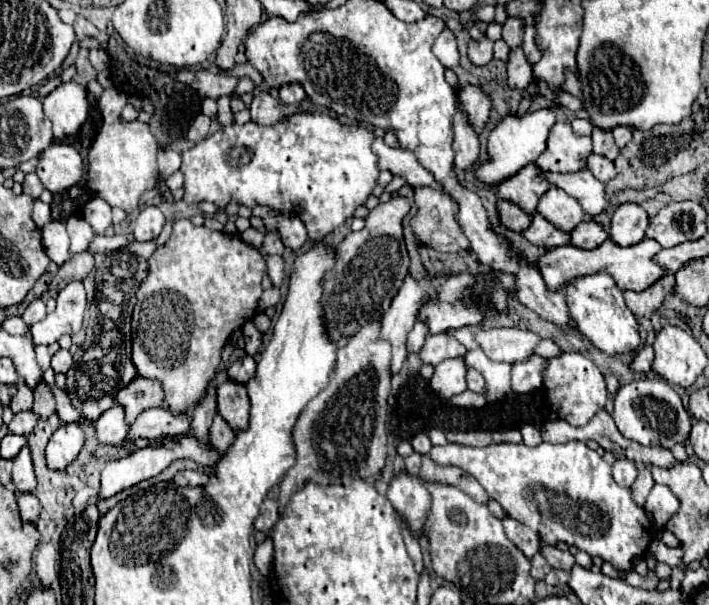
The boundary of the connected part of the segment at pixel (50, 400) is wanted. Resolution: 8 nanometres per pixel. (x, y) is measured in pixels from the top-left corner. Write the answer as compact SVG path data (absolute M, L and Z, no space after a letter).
M44 381L38 383L38 387L34 391L32 411L36 411L38 419L48 419L48 415L54 413L54 395L50 393L50 389L48 389L48 385Z

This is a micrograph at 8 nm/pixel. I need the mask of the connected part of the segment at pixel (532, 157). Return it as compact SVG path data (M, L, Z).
M558 105L534 111L534 113L526 113L520 119L514 117L514 115L504 117L504 121L498 123L496 129L488 137L488 155L490 155L490 161L476 169L476 177L480 181L484 181L484 183L498 185L504 177L512 177L524 165L528 165L530 161L536 161L536 157L546 149L546 139L548 139L550 127L556 123L556 109L558 109Z

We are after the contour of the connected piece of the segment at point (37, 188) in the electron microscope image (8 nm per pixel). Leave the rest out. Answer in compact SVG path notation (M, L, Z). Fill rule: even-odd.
M28 173L28 175L26 175L26 181L22 183L22 191L24 191L26 195L30 195L32 199L38 199L40 193L44 191L44 185L40 183L40 179L38 179L36 173Z

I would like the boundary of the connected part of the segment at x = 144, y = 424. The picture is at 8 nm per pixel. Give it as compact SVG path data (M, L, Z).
M156 407L156 409L142 411L136 417L136 421L130 425L126 441L134 441L138 437L156 439L160 435L182 435L188 429L190 429L190 421L186 413L172 415L164 407Z

